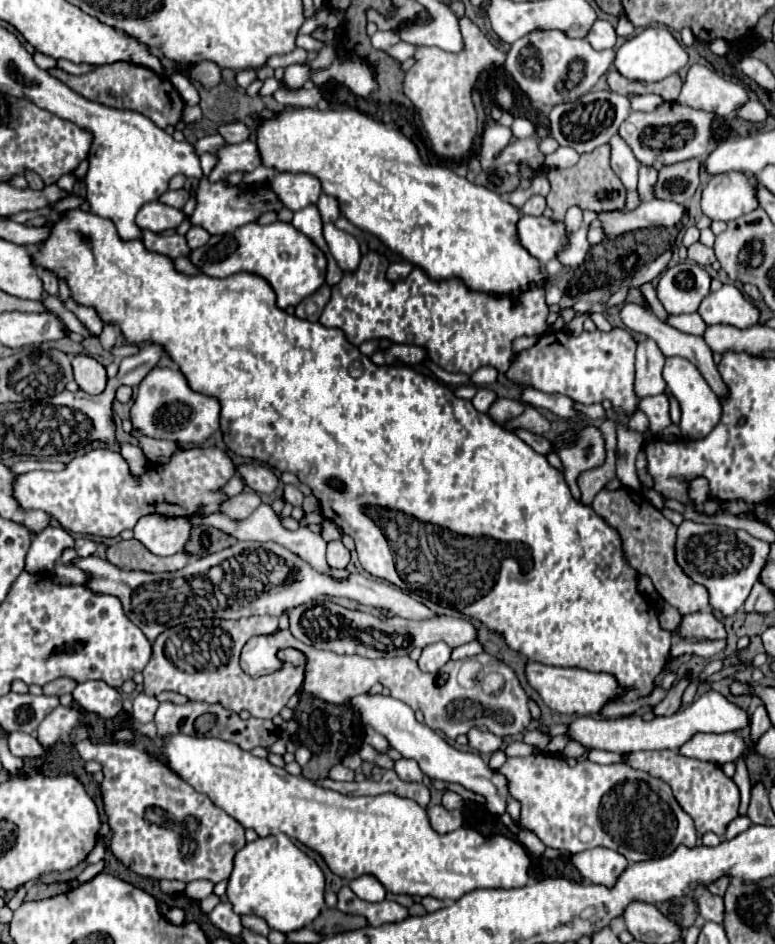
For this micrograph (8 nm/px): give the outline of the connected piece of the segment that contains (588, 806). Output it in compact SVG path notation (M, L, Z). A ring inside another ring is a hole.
M537 751L527 757L511 757L497 771L507 777L511 797L521 803L521 827L533 831L547 847L569 853L581 853L591 847L607 847L613 851L619 849L627 861L637 863L671 855L679 845L697 845L695 825L675 801L671 787L665 785L659 777L631 769L625 763L597 765L591 761L579 761L575 767L569 767L561 755L545 755Z

